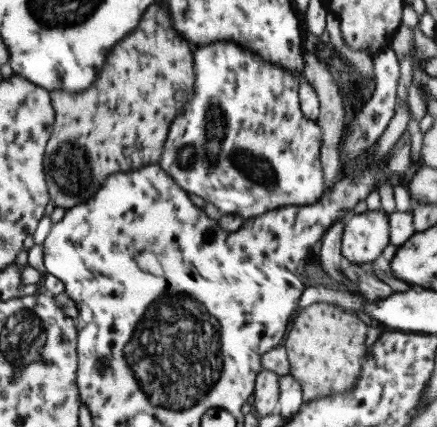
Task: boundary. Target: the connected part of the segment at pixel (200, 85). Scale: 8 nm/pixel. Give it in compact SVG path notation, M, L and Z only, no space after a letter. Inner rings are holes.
M217 40L200 46L192 46L192 53L193 73L195 73L193 93L189 96L188 101L185 101L181 113L177 113L177 117L169 125L169 133L167 133L163 144L157 164L158 167L163 169L182 190L185 190L188 194L191 193L191 195L201 197L207 203L211 203L222 215L237 214L243 219L254 218L267 210L284 205L309 205L317 202L319 196L328 189L325 187L325 179L321 172L319 160L322 132L316 125L315 120L306 119L301 114L297 93L300 77L291 74L289 70L285 70L285 68L281 68L277 64L271 64L271 62L263 60L259 54L247 48L241 48L239 44L229 40Z

